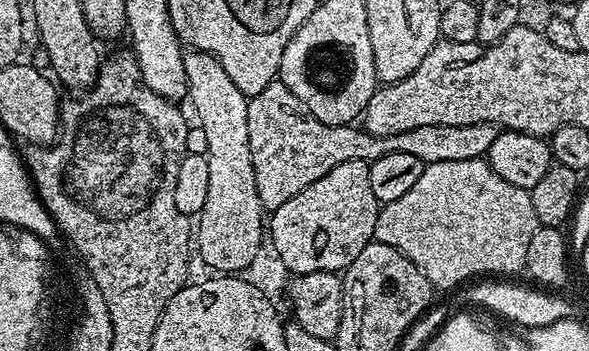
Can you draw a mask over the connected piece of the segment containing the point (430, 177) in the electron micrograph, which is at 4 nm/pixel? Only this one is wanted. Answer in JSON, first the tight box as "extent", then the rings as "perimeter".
{"extent":[375,159,537,289],"perimeter":[[[487,159],[466,162],[434,162],[424,165],[422,178],[414,182],[410,194],[402,194],[398,202],[383,205],[376,223],[375,243],[394,246],[410,262],[418,265],[432,283],[433,289],[455,289],[458,282],[483,277],[490,270],[518,273],[526,262],[530,238],[537,230],[534,202],[529,189],[510,186],[506,178],[498,178]]]}

